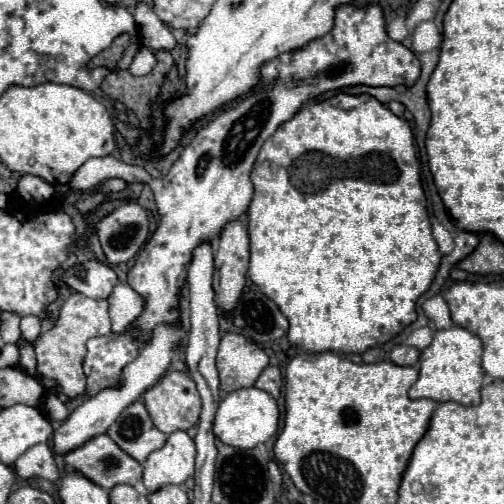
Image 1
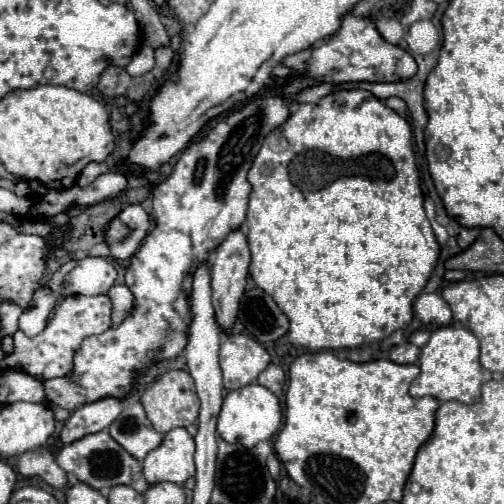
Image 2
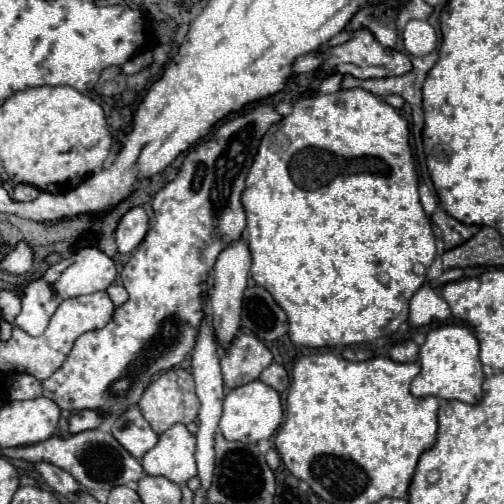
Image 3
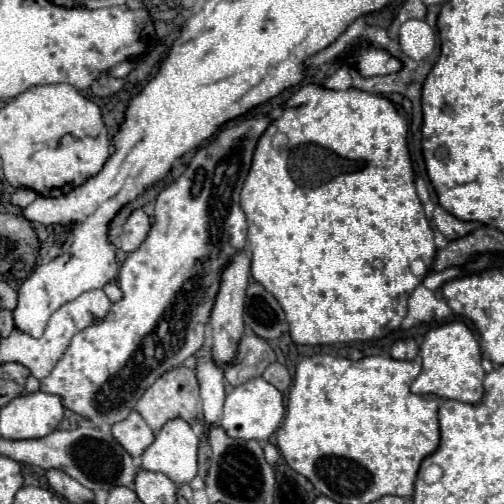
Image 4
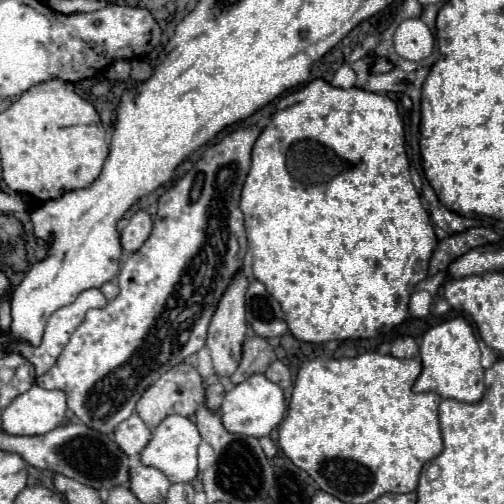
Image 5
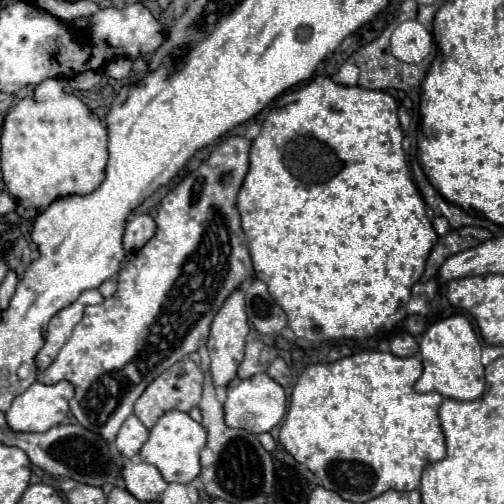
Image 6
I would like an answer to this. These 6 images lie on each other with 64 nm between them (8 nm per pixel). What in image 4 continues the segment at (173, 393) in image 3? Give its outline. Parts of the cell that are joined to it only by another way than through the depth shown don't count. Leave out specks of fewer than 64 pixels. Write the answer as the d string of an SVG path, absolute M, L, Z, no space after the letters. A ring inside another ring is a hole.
M178 366L178 368L172 368L166 374L162 374L144 392L144 396L136 404L136 410L142 414L142 418L148 422L148 426L154 432L158 432L168 420L174 420L174 418L182 418L186 422L194 420L198 416L198 402L200 402L200 396L198 396L198 380L196 380L194 370L190 370L186 366Z

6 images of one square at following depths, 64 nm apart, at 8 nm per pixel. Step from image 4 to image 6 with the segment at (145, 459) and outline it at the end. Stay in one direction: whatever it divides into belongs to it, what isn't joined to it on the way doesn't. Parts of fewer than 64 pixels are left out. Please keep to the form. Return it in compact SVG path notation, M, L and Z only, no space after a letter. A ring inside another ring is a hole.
M168 410L150 430L150 438L140 450L140 458L148 464L154 464L166 482L188 484L200 474L200 450L206 446L206 430L194 422L186 412Z

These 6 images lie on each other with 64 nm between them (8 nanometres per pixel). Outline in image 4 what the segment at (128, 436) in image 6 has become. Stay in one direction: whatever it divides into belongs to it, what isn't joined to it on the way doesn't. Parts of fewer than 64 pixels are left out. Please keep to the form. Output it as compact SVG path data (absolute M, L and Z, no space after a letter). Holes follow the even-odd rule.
M132 410L126 420L116 422L112 426L112 434L134 458L142 456L142 452L154 442L154 432L136 410Z

